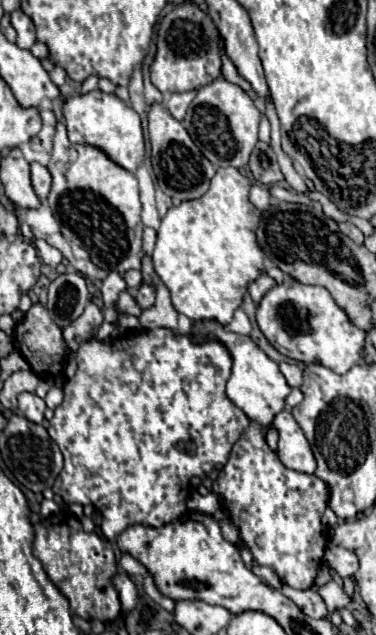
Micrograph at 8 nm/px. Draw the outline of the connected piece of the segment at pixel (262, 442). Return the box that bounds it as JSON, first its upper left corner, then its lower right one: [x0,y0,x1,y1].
[212,422,328,590]

